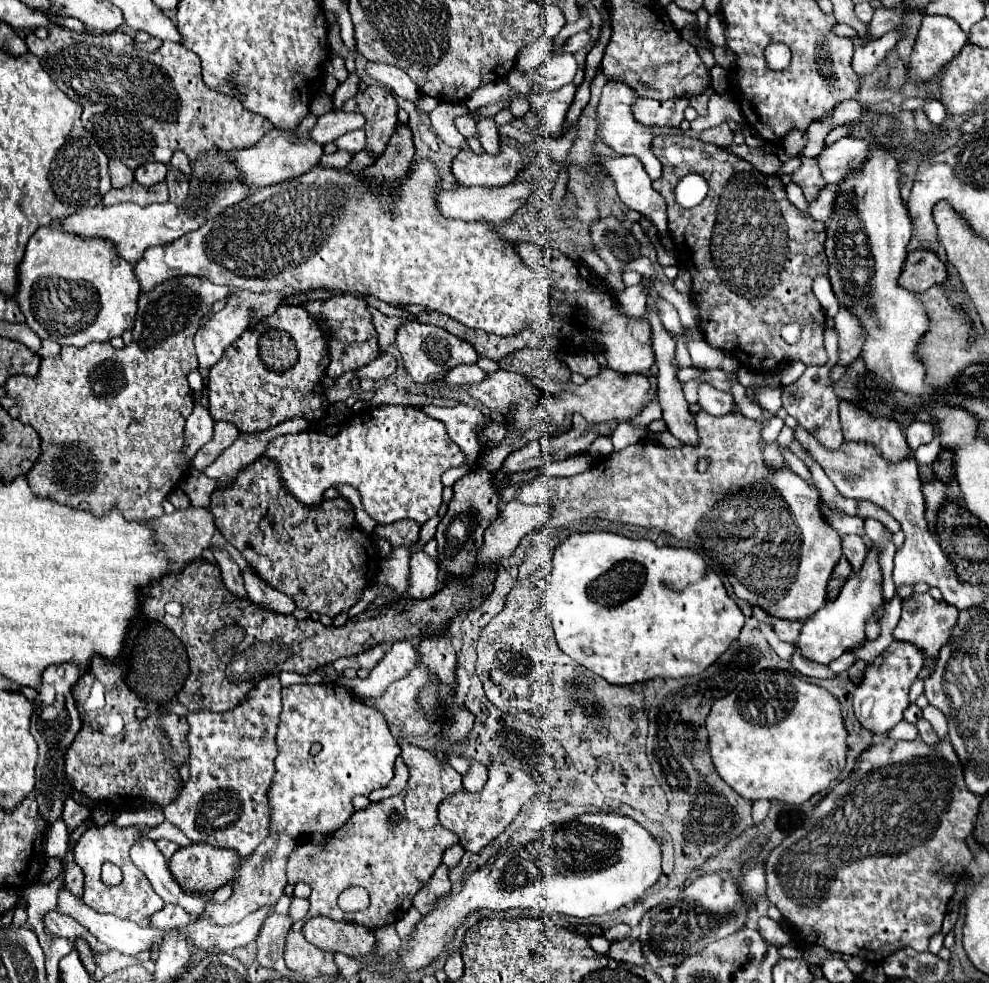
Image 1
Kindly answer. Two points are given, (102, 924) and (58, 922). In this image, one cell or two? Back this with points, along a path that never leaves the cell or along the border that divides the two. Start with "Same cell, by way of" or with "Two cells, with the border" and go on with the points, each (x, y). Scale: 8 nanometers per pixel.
Two cells, with the border (56, 908), (60, 913), (73, 917), (80, 925), (83, 925), (92, 933), (99, 942)

